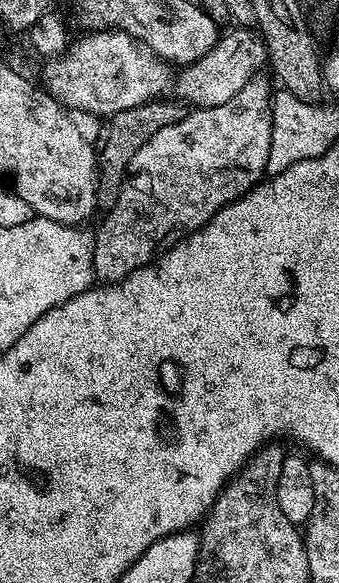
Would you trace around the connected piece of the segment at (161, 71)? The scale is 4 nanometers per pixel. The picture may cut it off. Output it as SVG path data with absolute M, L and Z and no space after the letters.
M94 30L66 51L49 57L42 68L45 91L67 109L109 118L120 110L132 110L159 99L171 87L171 65L133 40L126 32Z

